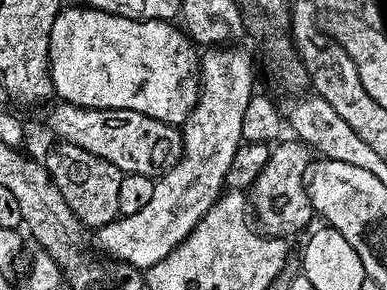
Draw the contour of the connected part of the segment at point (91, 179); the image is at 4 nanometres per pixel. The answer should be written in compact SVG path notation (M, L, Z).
M58 142L56 146L49 156L44 156L43 162L59 193L63 193L63 201L67 201L75 217L86 228L96 229L112 223L118 218L122 171L111 165L111 161L103 161L103 157L95 157L95 153L87 153L87 149L79 149L79 145Z

